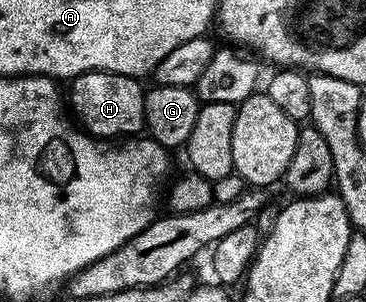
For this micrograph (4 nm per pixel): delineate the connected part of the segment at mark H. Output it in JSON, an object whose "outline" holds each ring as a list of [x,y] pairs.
{"outline":[[[86,71],[76,75],[70,80],[71,95],[69,91],[69,111],[77,120],[78,126],[88,135],[97,139],[119,141],[124,137],[135,137],[144,130],[145,124],[145,87],[142,87],[138,78],[129,75],[118,75],[112,71]]]}

